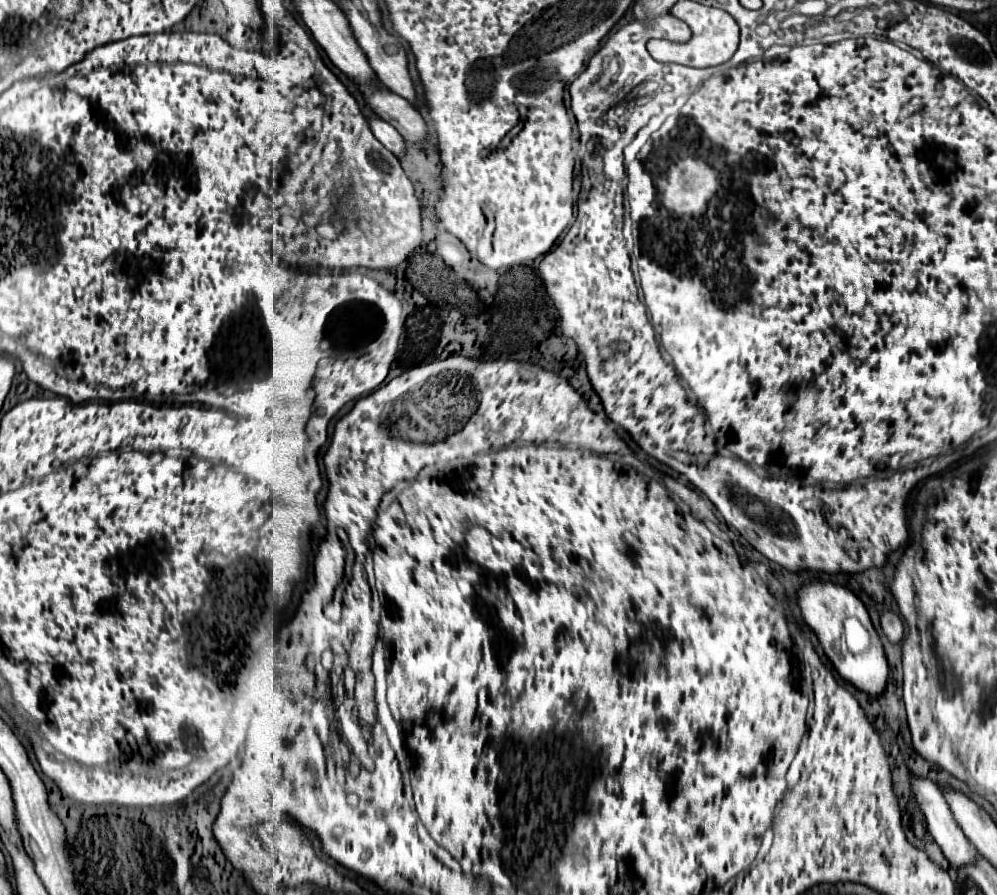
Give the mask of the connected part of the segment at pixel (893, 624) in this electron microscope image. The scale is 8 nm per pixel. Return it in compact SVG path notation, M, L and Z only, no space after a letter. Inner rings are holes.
M884 612L880 616L880 626L882 626L882 632L884 632L884 636L888 638L890 644L896 644L896 642L902 640L904 624L902 624L902 620L896 612Z

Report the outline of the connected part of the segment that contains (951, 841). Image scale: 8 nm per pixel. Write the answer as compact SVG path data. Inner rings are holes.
M910 774L910 788L916 798L916 804L924 814L930 836L942 848L948 862L952 866L962 866L962 862L974 862L978 852L968 842L968 838L964 838L956 822L952 822L952 814L938 786L924 776Z

